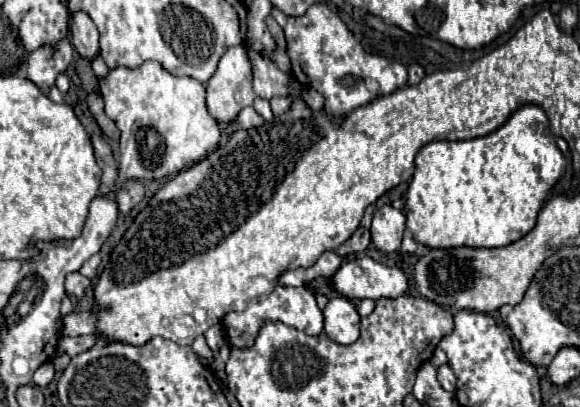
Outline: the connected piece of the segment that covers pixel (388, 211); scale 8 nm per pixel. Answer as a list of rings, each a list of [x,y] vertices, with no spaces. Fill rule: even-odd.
[[[384,205],[374,213],[372,219],[372,243],[382,253],[396,253],[402,245],[406,217],[402,211],[394,209],[392,205]]]

